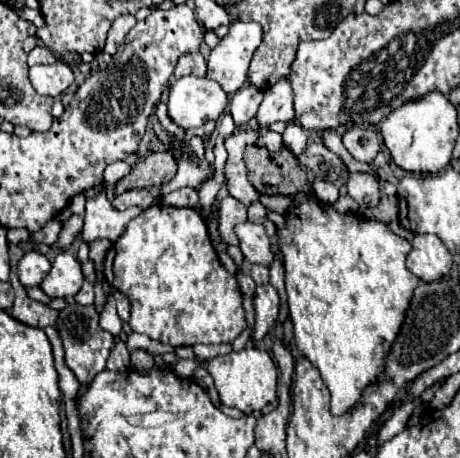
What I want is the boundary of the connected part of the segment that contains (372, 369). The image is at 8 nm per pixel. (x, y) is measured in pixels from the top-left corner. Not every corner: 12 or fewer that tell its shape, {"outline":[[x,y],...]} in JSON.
{"outline":[[297,191],[277,229],[295,345],[343,415],[419,279],[411,243]]}

